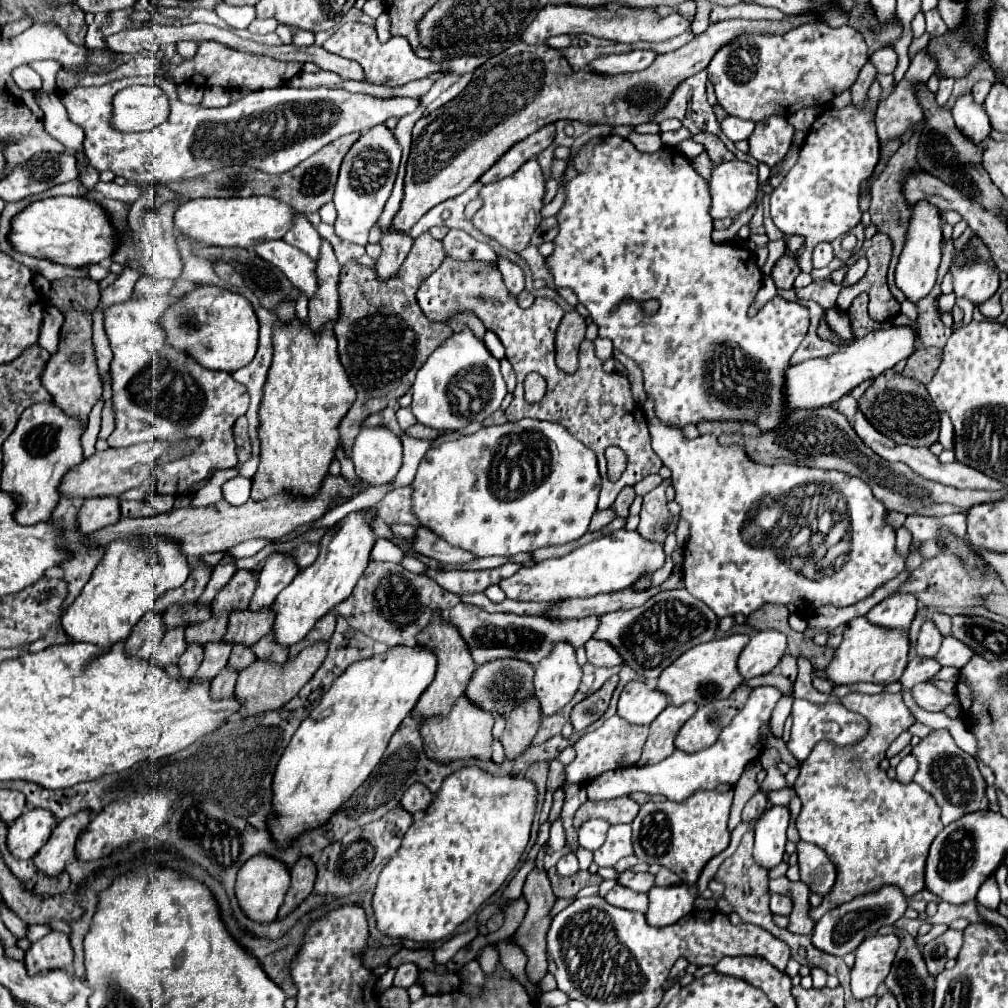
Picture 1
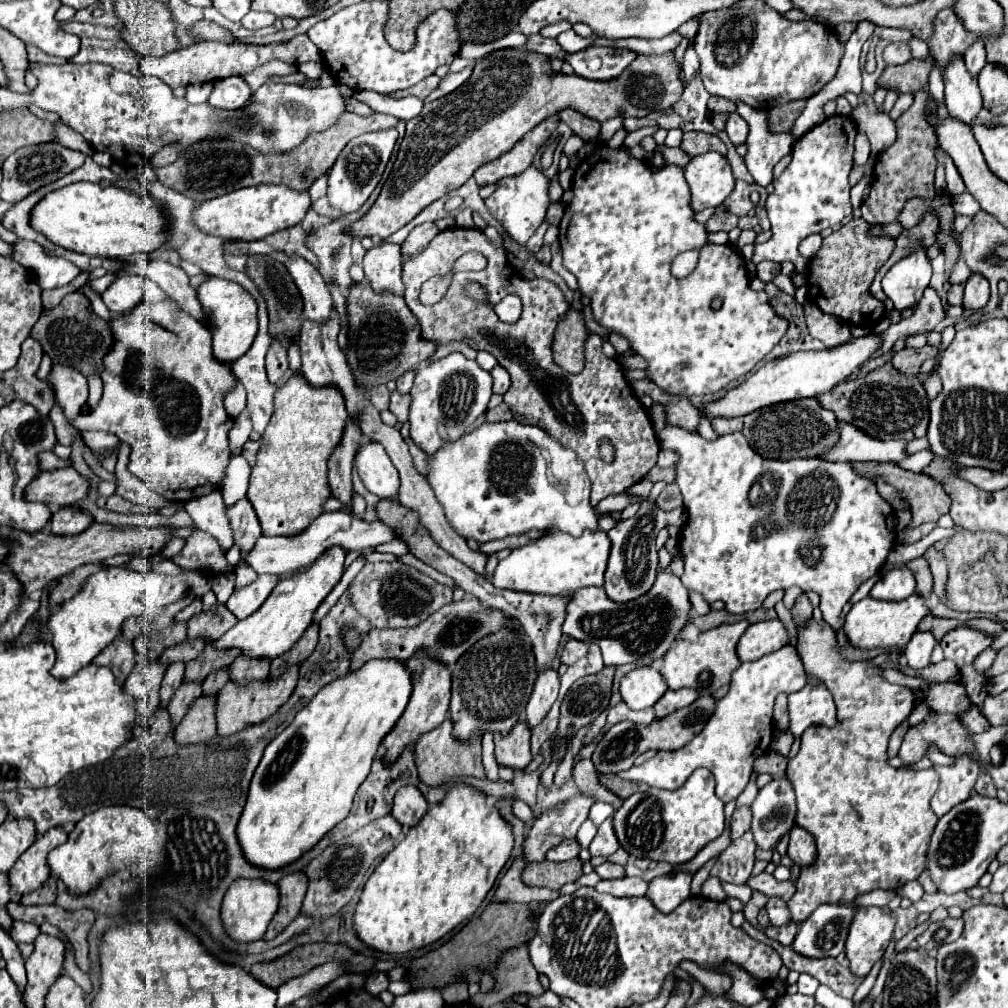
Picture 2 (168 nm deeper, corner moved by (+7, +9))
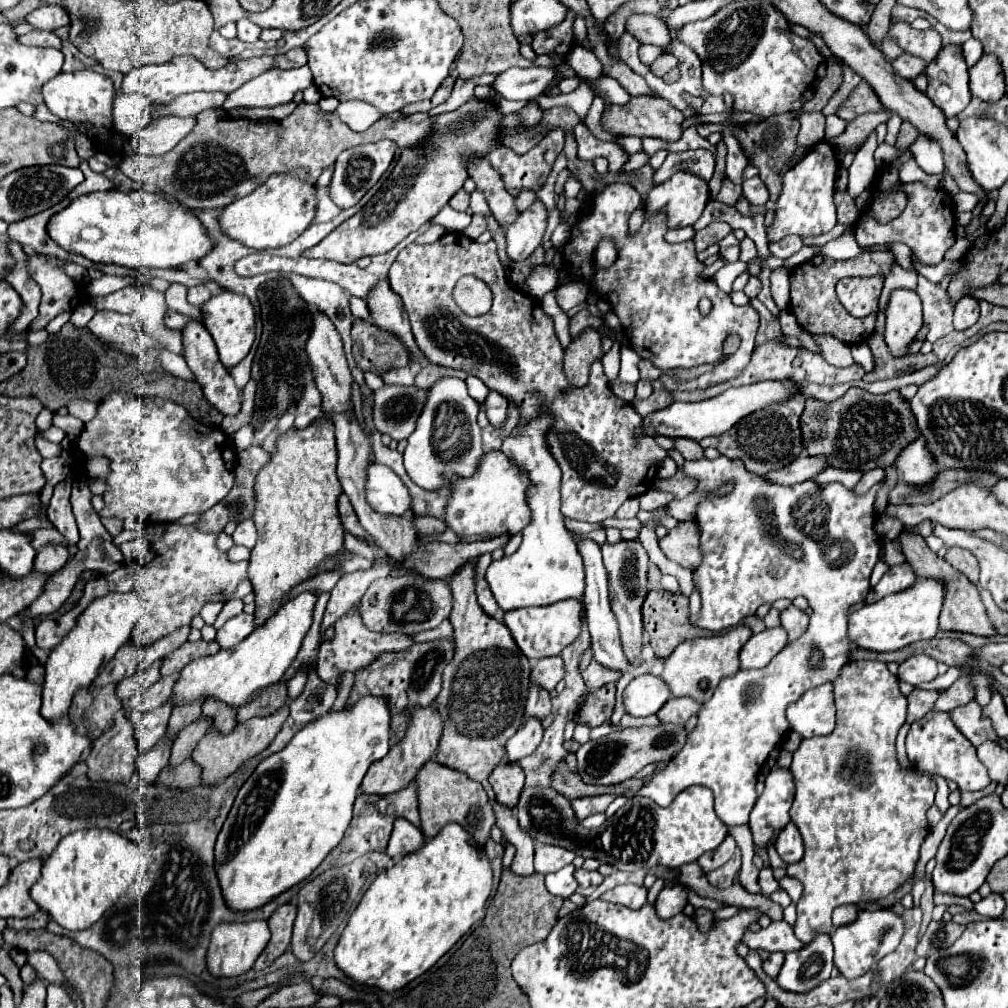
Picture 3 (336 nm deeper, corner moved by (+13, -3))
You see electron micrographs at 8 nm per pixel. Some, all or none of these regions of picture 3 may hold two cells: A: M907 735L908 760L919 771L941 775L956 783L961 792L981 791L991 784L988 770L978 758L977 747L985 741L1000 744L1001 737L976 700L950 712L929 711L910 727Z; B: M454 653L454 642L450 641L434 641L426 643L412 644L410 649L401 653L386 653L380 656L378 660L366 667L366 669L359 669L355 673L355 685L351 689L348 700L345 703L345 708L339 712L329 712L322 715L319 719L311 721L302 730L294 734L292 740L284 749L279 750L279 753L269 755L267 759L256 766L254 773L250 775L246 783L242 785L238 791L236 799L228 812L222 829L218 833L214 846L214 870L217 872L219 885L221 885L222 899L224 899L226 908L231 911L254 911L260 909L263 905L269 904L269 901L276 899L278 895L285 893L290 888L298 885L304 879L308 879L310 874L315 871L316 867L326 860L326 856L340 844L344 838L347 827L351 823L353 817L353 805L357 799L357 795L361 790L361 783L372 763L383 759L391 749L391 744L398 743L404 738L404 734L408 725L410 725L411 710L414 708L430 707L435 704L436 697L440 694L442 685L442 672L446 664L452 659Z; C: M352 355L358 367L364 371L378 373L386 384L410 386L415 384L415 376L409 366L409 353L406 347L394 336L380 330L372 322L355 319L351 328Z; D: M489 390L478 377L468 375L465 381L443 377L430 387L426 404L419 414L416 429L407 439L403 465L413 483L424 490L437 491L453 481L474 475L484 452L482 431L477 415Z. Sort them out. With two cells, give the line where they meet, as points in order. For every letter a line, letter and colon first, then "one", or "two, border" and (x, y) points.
A: two, border (949, 712), (955, 726), (976, 747)
B: two, border (345, 708), (353, 705), (366, 695), (373, 694), (383, 699), (389, 710), (391, 743)
C: two, border (408, 365), (388, 368), (379, 374)
D: two, border (465, 381), (467, 392), (481, 406)

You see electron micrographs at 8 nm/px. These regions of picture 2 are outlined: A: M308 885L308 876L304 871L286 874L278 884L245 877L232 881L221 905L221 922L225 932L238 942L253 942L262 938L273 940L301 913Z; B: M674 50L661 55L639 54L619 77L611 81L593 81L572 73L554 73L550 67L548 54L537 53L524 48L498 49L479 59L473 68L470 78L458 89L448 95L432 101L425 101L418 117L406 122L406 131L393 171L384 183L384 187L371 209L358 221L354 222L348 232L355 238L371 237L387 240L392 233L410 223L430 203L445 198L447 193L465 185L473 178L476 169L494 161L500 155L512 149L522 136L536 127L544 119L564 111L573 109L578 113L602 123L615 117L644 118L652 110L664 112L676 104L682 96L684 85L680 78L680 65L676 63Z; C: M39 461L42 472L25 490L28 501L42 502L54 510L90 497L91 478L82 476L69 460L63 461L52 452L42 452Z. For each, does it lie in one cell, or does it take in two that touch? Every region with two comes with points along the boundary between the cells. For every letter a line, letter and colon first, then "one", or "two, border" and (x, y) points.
A: two, border (278, 884), (278, 905), (267, 924), (264, 937)
B: one
C: two, border (70, 465), (56, 468), (42, 472)

